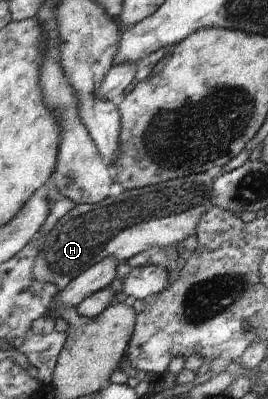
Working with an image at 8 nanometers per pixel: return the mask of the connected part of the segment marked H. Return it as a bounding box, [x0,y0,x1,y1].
[34,172,215,291]

